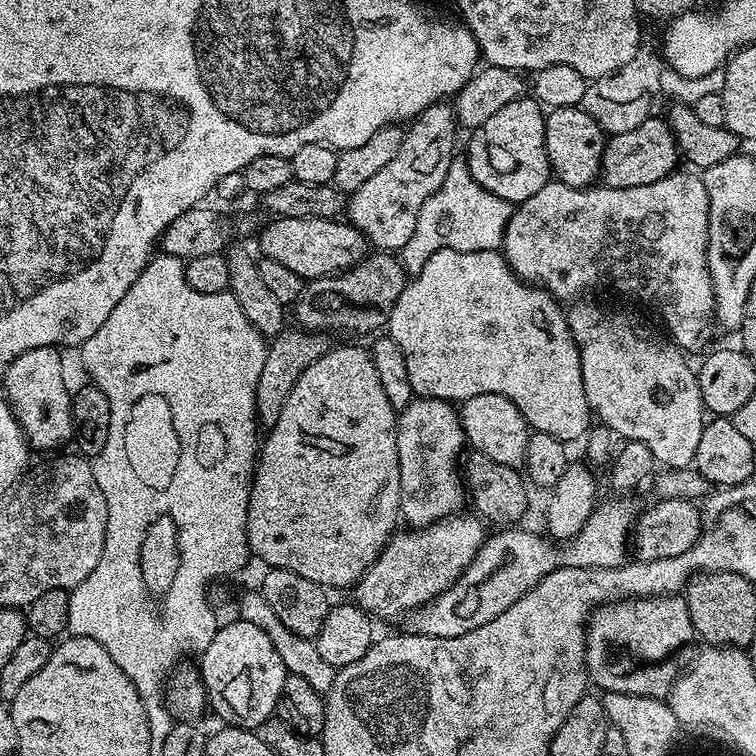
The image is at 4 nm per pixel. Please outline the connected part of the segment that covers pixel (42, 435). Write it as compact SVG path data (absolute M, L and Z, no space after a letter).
M54 346L35 347L34 350L24 351L3 371L3 391L6 392L12 412L33 449L56 448L67 440L69 443L75 433L71 391L66 386L59 352L61 351Z

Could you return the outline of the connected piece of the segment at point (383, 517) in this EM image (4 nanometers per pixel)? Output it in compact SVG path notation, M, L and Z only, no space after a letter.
M344 344L341 348L336 346L329 347L326 354L322 354L322 358L318 358L310 366L306 366L306 370L302 370L302 378L298 378L298 382L294 382L294 390L290 390L290 394L286 398L286 406L282 406L282 414L278 414L278 422L274 422L274 426L267 429L266 435L263 437L262 443L258 448L258 459L254 469L254 475L250 481L248 490L248 546L253 557L256 556L260 560L265 560L268 568L281 568L282 570L294 570L294 574L302 574L302 578L310 578L310 582L315 584L323 584L325 589L332 588L348 588L351 589L357 580L362 579L366 574L366 570L378 558L378 554L382 554L382 550L388 545L388 541L392 539L397 531L398 525L401 523L400 515L400 471L398 470L398 442L396 441L396 418L398 410L390 402L390 398L386 398L386 390L382 390L382 381L378 378L378 370L374 370L374 362L372 361L372 353L367 347L359 348L356 344Z

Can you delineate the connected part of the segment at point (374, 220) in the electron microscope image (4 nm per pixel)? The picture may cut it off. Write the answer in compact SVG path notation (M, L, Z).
M448 102L431 104L426 111L411 121L407 129L402 146L398 146L398 154L373 174L362 186L358 186L356 192L351 193L346 204L347 223L353 224L365 238L369 245L376 250L399 250L410 242L410 234L414 234L414 226L418 222L418 214L430 198L446 182L446 170L450 170L456 152L456 132L458 133L458 117L453 105Z

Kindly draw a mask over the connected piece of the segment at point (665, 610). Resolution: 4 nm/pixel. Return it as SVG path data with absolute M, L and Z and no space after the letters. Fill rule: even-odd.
M683 595L650 596L647 598L625 598L601 604L588 617L584 634L584 667L588 670L588 679L604 692L621 692L639 696L667 697L676 685L682 668L672 664L672 655L694 640L690 610Z

